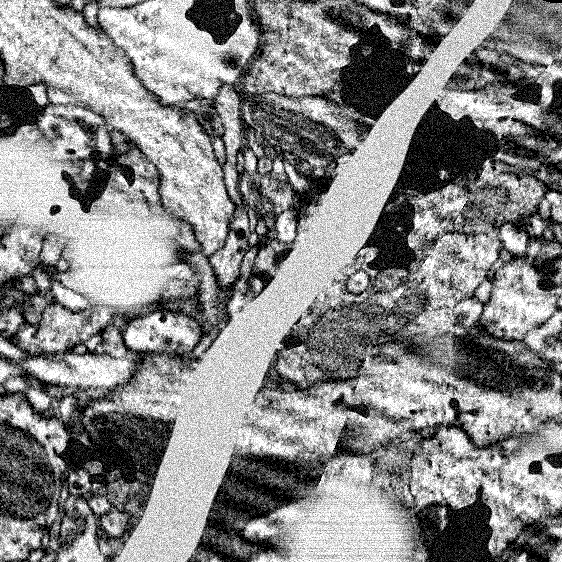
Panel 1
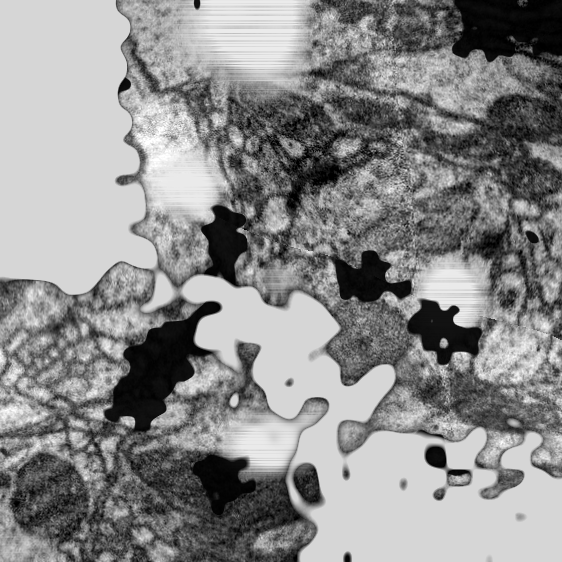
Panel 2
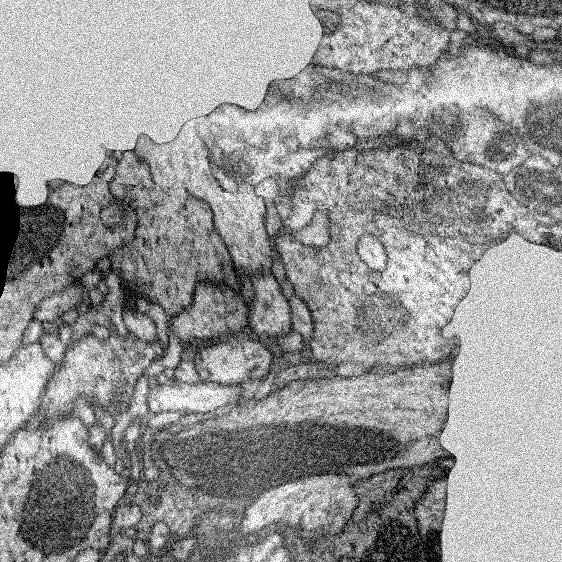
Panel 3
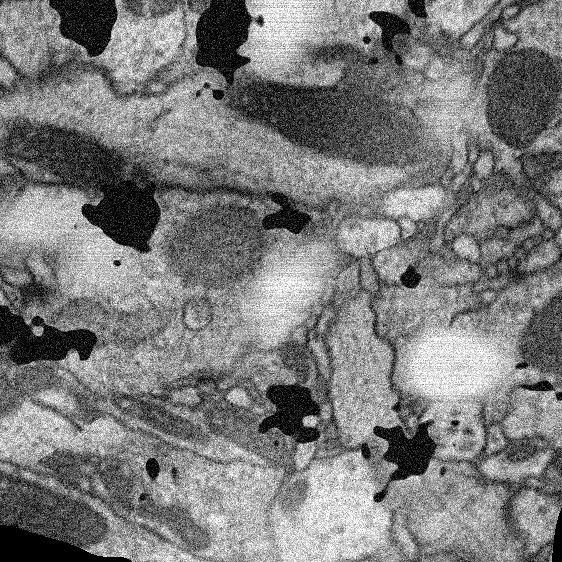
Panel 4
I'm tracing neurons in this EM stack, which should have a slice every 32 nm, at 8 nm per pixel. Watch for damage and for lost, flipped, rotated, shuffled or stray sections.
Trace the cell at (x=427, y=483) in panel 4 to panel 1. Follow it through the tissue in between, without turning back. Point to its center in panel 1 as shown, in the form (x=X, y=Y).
(x=40, y=45)

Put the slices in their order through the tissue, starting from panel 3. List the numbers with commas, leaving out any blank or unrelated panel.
3, 4, 2, 1

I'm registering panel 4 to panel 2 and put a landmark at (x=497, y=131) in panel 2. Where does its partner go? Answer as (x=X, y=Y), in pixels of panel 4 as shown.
(x=20, y=387)

